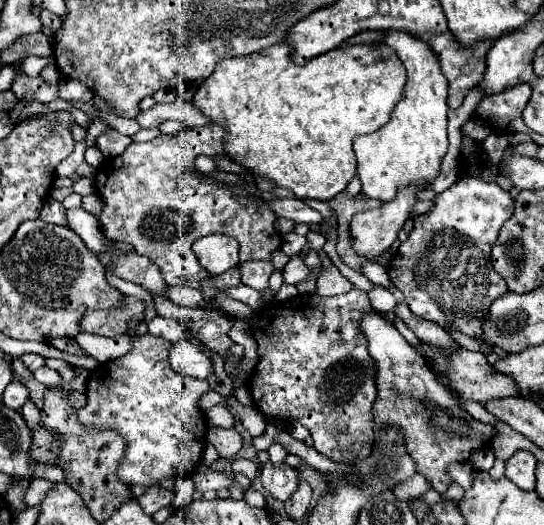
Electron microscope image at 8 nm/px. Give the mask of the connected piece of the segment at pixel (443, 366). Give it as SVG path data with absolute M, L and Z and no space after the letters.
M420 341L420 351L422 355L432 363L432 367L448 377L450 387L468 401L478 401L478 403L486 403L488 399L500 399L500 397L508 397L508 395L518 395L520 389L516 387L516 383L510 377L500 377L500 373L492 371L492 365L488 363L486 355L480 351L468 351L466 347L452 347L452 349L440 349L436 345L428 345Z

